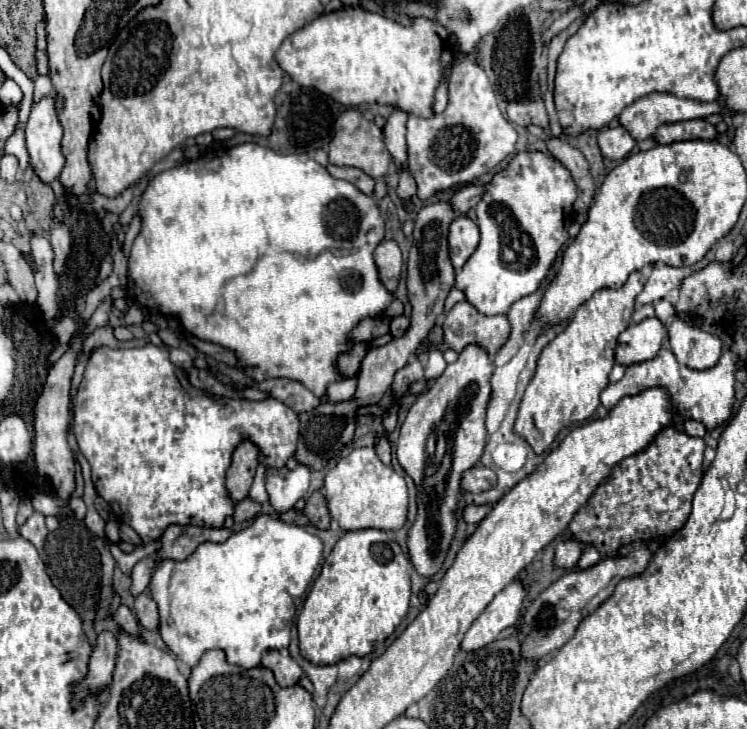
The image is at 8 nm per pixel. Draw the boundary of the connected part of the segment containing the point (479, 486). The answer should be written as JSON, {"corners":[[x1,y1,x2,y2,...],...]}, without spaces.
{"corners":[[482,464,466,470,464,476,462,476,462,482,460,482,460,486,462,486,464,492,474,492,474,494,486,492,486,490,490,490,494,484,496,484,496,474,494,474,494,470,486,468,486,466,482,466]]}

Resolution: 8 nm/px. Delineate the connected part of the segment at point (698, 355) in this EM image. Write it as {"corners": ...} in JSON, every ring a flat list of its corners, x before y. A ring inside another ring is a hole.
{"corners":[[676,318,668,328,668,336,676,360,694,370,706,370,714,366,722,354,722,342,718,342,718,338,682,322,680,318]]}

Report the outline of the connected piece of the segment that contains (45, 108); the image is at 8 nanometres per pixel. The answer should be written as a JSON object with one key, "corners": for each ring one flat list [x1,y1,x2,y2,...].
{"corners":[[44,96,32,106,30,120,26,124,26,148,30,154,30,166,44,184,52,184,64,166,60,150,62,126,54,110,54,98]]}

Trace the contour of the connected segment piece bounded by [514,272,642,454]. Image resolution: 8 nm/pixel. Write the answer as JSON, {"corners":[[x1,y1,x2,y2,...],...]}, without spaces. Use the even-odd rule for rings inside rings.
{"corners":[[640,272,630,274,626,284,618,290,598,290,590,300,586,300,574,312,568,326,550,344,544,346,544,350,538,358,536,374,524,392,524,398,522,398,522,404,518,410,518,418,514,424,514,432,522,440,526,440,536,454,544,454,546,448,550,448,550,444,554,442,554,438,558,436,558,432,562,428,574,424,574,420,588,420,596,412,596,408,600,406,600,392,608,386,608,374,610,374,612,366,616,364,616,360,614,360,616,338,630,324,634,300,640,292,642,292]]}

